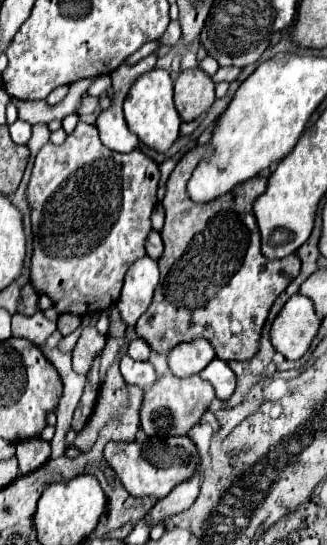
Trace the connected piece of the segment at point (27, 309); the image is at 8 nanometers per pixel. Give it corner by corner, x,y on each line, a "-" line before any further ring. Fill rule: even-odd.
25,284
25,286
21,288
21,298
19,298
17,312
25,314
25,316
33,316
35,312
39,312
37,300
39,300
39,294
31,288
31,284

